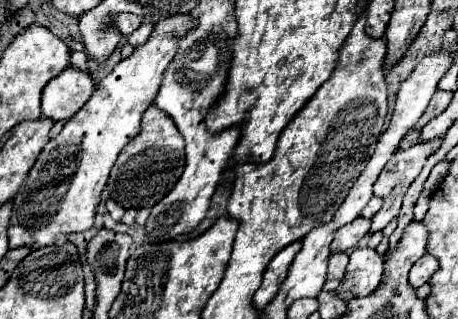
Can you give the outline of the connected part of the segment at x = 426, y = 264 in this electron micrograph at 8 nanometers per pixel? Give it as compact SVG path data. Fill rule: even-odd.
M423 255L413 267L411 267L411 273L409 273L409 285L411 287L421 287L421 285L425 285L429 279L431 279L431 275L435 273L435 269L439 267L439 261L435 261L435 257L427 257L427 255Z

